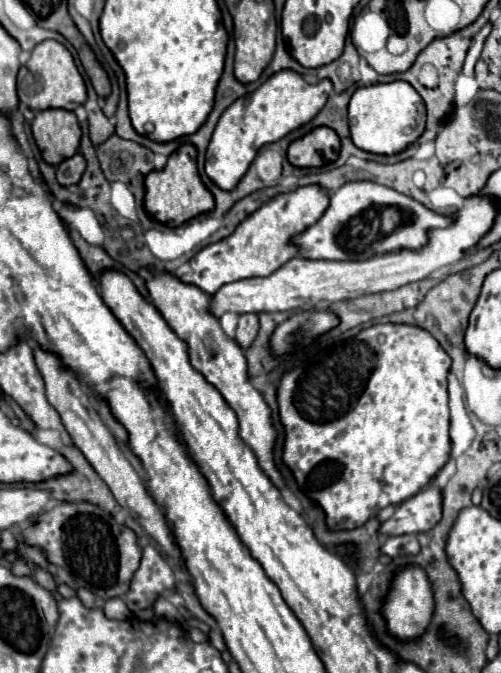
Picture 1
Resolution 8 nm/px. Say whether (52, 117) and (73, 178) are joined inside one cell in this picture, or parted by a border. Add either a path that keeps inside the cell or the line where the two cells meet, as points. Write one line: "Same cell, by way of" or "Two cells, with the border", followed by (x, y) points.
Two cells, with the border (54, 167), (57, 167), (63, 160), (67, 160), (67, 158), (71, 158), (71, 156), (74, 156), (76, 153), (78, 153)

